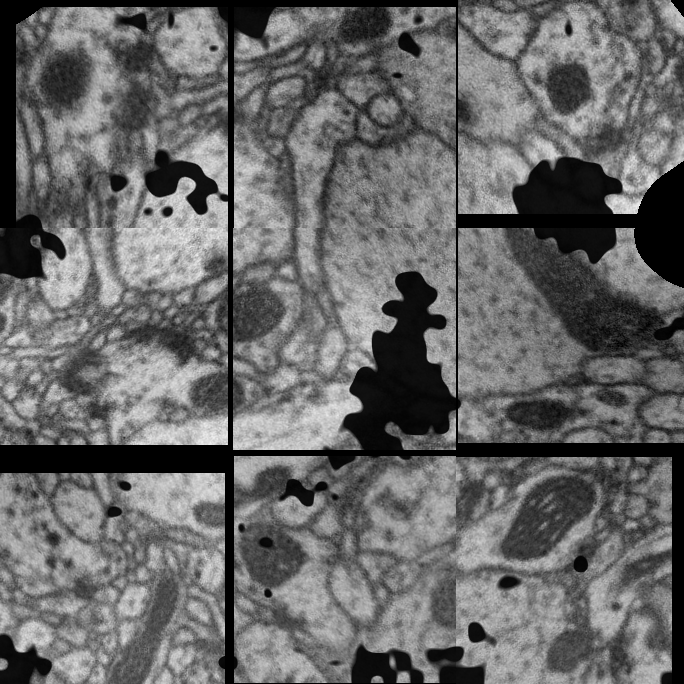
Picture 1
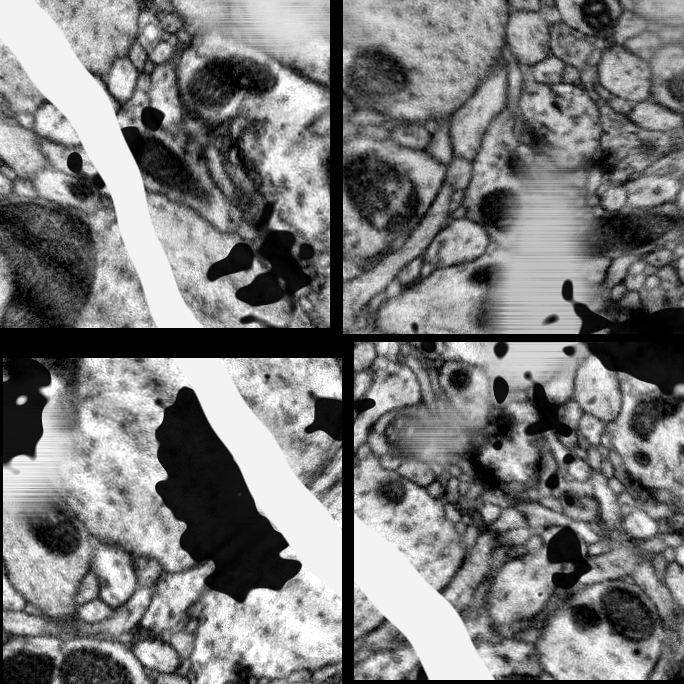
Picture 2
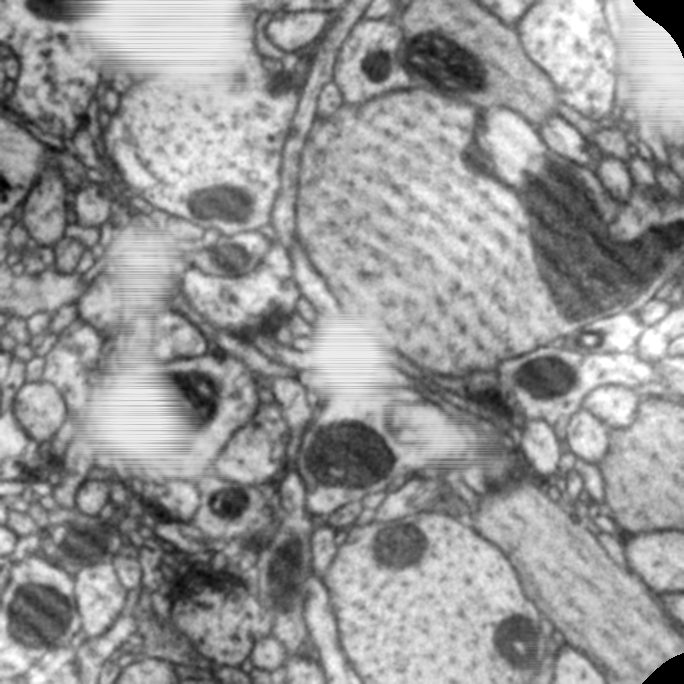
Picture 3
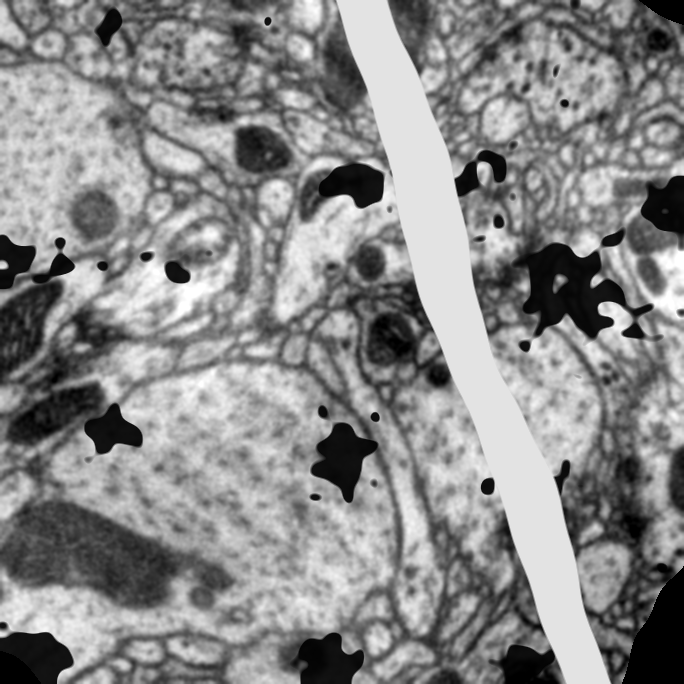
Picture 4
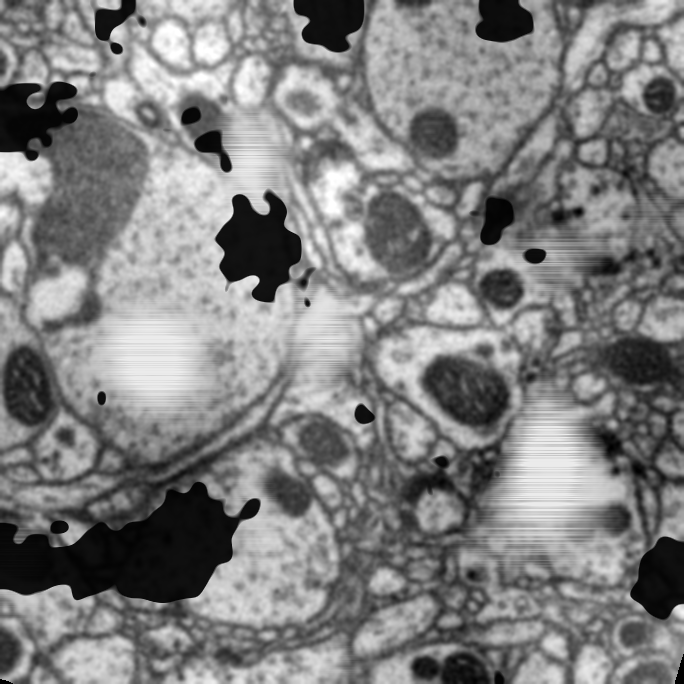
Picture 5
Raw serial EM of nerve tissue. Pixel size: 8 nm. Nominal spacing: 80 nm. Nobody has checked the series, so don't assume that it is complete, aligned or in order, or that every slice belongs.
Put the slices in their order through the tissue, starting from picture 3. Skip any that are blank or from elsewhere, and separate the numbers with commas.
3, 5, 2, 4, 1

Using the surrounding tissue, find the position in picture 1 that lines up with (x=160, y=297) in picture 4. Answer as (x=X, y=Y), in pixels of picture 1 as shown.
(x=446, y=487)

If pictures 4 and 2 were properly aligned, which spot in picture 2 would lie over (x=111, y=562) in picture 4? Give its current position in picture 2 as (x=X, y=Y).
(x=54, y=294)

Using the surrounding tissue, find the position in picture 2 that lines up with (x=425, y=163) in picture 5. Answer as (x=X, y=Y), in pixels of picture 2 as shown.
(x=379, y=101)

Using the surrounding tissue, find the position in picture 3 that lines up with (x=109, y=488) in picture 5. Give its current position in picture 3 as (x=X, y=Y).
(x=311, y=81)

